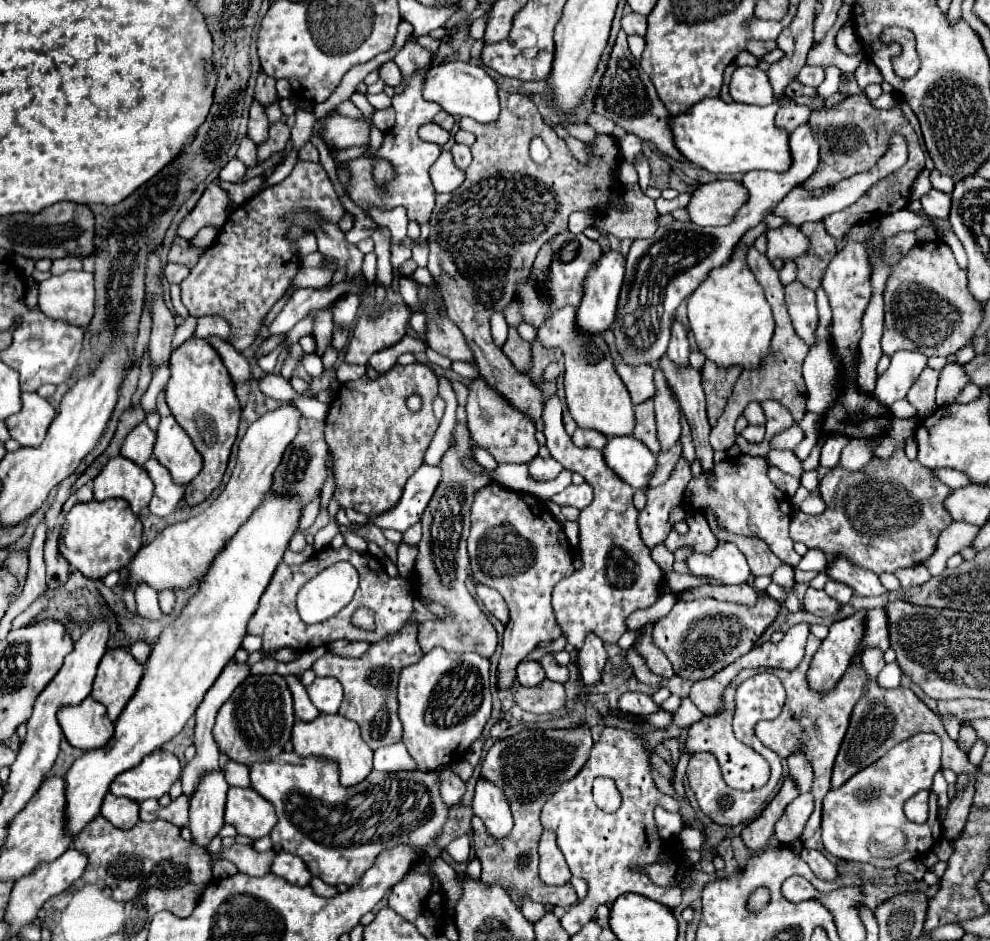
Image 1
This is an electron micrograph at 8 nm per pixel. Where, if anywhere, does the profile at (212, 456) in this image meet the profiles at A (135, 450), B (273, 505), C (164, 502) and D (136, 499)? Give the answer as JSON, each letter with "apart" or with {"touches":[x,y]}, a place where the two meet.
{"A":"apart","B":"apart","C":{"touches":[184,494]},"D":"apart"}

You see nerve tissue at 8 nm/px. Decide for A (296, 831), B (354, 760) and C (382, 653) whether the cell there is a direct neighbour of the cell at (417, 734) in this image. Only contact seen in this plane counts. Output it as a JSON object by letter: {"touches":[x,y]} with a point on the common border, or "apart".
{"A":{"touches":[426,770]},"B":"apart","C":{"touches":[396,695]}}

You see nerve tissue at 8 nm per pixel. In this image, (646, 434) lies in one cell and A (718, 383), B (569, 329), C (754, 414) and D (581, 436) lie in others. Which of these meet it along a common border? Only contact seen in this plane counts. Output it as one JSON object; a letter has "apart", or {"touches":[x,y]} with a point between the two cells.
{"A":"apart","B":{"touches":[634,420]},"C":"apart","D":"apart"}

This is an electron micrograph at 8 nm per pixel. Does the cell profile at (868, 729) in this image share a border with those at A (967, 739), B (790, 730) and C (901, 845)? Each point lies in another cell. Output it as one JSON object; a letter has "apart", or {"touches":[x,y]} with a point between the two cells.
{"A":{"touches":[960,749]},"B":{"touches":[852,711]},"C":{"touches":[892,748]}}

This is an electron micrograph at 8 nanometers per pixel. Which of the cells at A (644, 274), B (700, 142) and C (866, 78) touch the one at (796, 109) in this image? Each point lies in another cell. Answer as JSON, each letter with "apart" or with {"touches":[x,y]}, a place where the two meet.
{"A":{"touches":[798,127]},"B":{"touches":[774,119]},"C":"apart"}

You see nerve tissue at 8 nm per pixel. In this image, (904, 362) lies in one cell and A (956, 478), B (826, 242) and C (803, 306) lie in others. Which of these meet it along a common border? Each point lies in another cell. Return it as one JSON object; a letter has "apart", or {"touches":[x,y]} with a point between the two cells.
{"A":"apart","B":"apart","C":"apart"}

